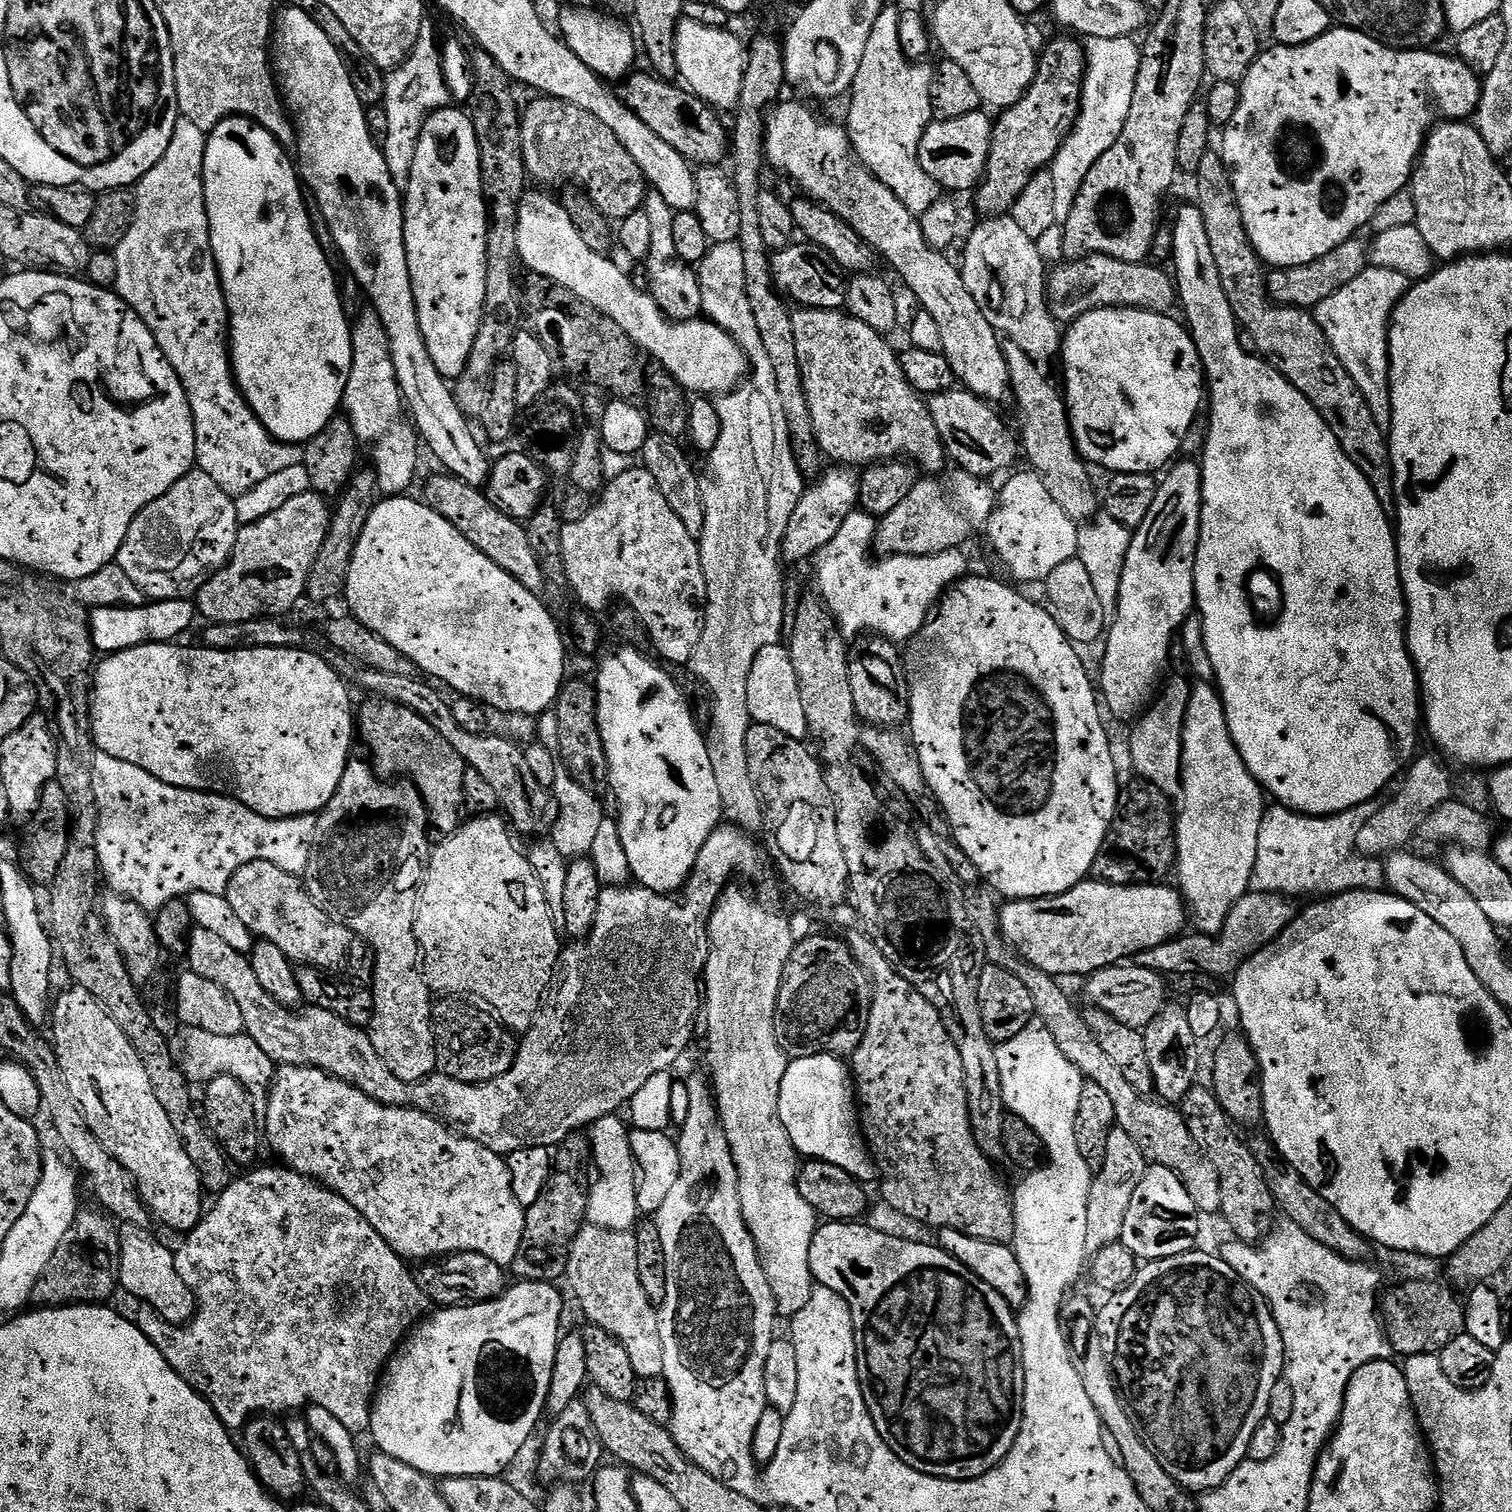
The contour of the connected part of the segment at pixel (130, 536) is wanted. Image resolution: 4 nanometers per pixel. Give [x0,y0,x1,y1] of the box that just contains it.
[115,470,240,601]

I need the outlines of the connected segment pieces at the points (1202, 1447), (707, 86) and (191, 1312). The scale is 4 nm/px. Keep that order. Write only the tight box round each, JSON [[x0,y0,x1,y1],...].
[[1098,1250,1285,1494],[676,19,742,110],[120,1224,196,1325]]

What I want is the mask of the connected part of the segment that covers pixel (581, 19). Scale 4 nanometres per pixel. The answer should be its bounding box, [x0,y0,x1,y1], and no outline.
[558,6,638,81]

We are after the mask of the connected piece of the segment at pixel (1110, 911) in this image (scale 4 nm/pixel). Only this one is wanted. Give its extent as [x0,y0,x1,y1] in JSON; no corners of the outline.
[1000,878,1190,978]

